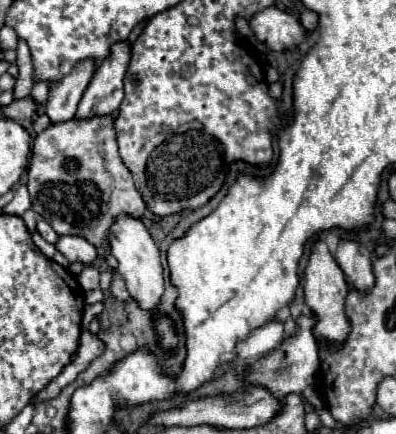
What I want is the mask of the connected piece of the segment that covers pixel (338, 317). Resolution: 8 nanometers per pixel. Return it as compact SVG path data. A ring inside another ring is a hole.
M324 240L314 242L306 270L304 270L304 280L306 280L304 282L306 304L318 316L318 322L314 326L314 336L318 340L328 340L328 342L346 340L346 336L350 332L350 324L344 314L344 298L348 294L348 284L344 284L344 272L340 272L340 266L336 264L336 260L330 254Z

